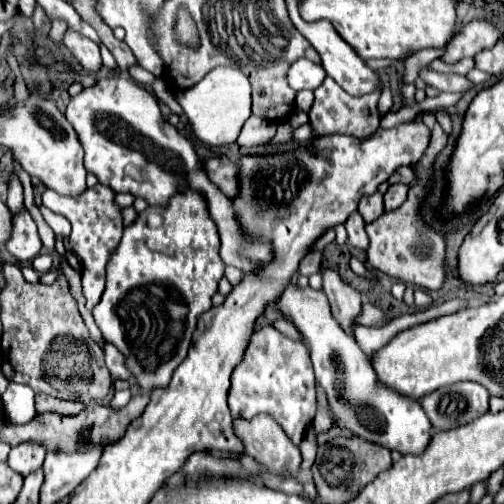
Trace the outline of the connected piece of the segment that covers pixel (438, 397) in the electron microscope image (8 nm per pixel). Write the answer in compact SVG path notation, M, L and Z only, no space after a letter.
M458 382L420 400L432 428L450 430L488 412L488 390L476 382Z

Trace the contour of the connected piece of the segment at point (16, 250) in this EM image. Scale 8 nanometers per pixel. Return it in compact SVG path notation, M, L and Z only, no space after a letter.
M22 208L20 212L12 214L12 232L4 246L18 260L32 260L40 252L42 242L28 208Z

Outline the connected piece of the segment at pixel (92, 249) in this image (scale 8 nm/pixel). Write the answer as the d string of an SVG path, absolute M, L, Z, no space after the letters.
M104 184L88 188L80 198L64 198L54 190L46 190L42 194L42 204L52 212L66 216L72 224L72 234L68 240L72 252L78 254L82 260L82 286L84 286L86 307L91 311L104 292L104 272L106 272L104 268L108 262L108 254L112 248L116 248L116 242L120 242L120 234L124 230L122 206L116 202L116 192Z

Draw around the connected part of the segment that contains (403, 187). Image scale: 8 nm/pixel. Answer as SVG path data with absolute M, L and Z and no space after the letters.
M402 182L392 184L392 186L388 188L388 192L384 194L384 210L386 210L386 212L390 212L390 210L400 208L400 206L406 202L408 190L410 190L410 186L408 186L408 184L402 184Z

